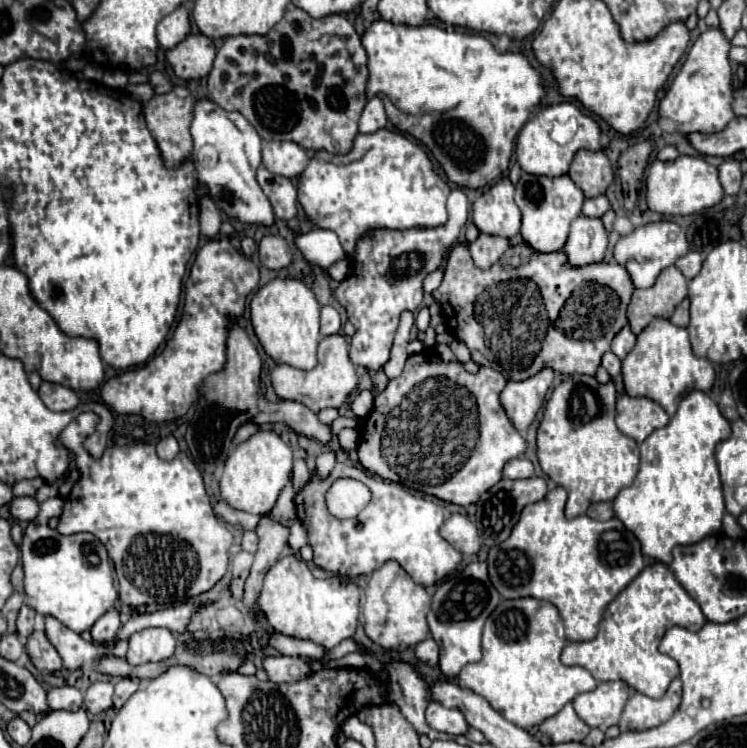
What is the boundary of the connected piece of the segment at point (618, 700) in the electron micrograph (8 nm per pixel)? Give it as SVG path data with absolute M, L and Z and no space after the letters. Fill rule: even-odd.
M599 682L595 690L579 694L573 700L573 708L587 726L605 732L609 726L619 722L627 698L629 686L625 682Z

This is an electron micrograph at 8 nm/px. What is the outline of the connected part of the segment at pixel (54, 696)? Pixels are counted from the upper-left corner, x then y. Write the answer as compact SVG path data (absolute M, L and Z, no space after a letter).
M61 686L61 688L53 688L47 694L47 702L49 702L51 710L75 712L83 706L83 694L73 686Z

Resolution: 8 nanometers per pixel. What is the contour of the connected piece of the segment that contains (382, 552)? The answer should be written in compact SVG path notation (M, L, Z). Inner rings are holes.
M337 462L331 476L323 482L311 476L307 486L295 496L295 508L301 522L307 526L315 566L339 576L355 578L361 574L371 574L387 560L395 560L403 566L403 570L407 570L407 574L411 574L415 582L421 586L433 586L445 576L453 574L463 560L461 552L445 542L437 532L445 520L443 506L417 498L395 482L371 478L365 474L365 470L359 470L351 464ZM337 478L357 478L371 490L371 502L359 516L351 520L339 520L327 510L325 492Z

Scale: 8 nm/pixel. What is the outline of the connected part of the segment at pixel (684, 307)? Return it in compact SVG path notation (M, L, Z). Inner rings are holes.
M687 298L677 306L677 310L671 316L671 322L675 326L683 326L683 328L689 324L689 300Z

